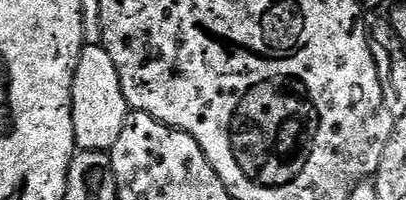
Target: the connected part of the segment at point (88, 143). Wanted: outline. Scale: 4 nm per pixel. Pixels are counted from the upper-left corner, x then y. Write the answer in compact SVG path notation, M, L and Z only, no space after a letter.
M84 44L77 59L77 71L73 75L71 98L76 146L79 149L102 153L110 151L113 143L117 143L121 135L121 127L125 127L129 106L121 91L121 79L117 75L117 67L113 67L113 59L102 44Z

